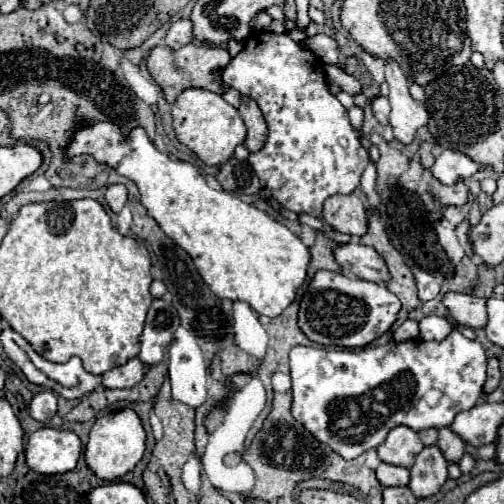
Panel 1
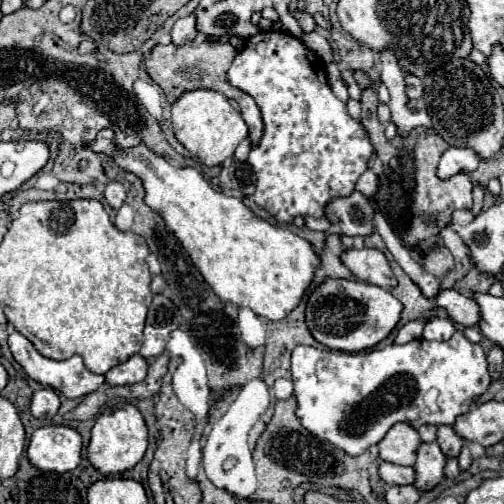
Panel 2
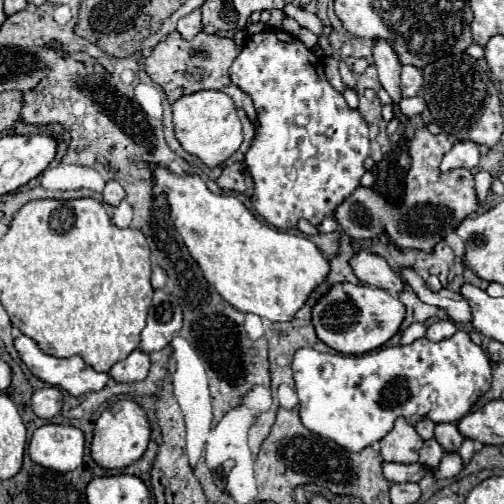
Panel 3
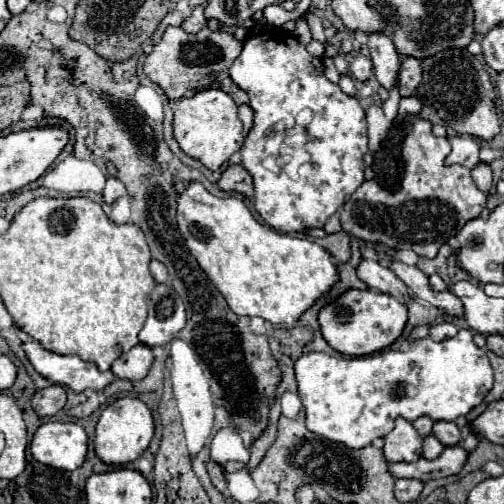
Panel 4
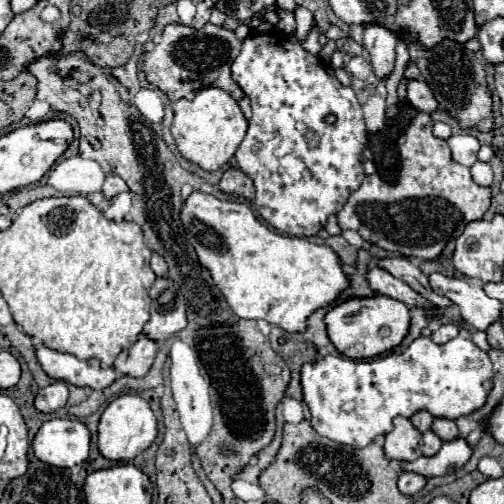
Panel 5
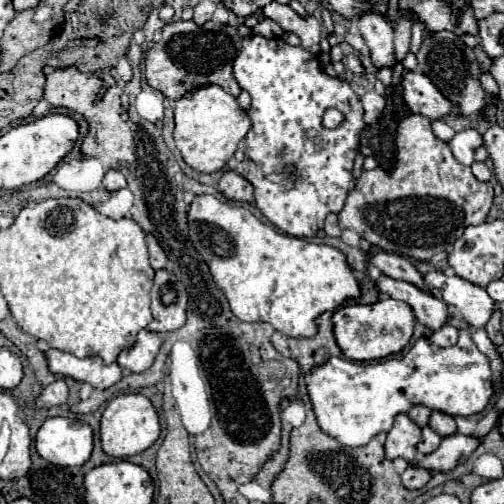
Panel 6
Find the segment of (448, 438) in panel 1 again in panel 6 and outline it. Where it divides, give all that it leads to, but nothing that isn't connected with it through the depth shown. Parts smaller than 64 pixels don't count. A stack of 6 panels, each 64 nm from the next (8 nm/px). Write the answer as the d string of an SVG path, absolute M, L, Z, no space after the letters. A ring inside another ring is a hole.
M432 412L430 428L434 432L438 432L442 438L450 436L450 434L456 434L456 422L454 422L454 418L448 416L448 414L442 414L442 412Z

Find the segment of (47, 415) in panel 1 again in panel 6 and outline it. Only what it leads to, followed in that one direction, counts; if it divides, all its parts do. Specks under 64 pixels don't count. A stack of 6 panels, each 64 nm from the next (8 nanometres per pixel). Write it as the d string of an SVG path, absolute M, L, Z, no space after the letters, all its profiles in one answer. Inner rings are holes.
M58 378L56 382L48 384L42 394L36 398L36 406L38 408L52 408L52 406L62 406L68 400L68 386L62 378Z

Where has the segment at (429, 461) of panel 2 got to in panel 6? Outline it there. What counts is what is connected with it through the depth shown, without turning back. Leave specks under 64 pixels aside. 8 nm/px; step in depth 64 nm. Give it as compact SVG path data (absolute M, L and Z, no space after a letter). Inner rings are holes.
M426 426L426 428L422 428L422 442L418 444L418 452L420 454L430 454L430 452L434 452L438 446L440 446L440 436L430 428L430 426Z

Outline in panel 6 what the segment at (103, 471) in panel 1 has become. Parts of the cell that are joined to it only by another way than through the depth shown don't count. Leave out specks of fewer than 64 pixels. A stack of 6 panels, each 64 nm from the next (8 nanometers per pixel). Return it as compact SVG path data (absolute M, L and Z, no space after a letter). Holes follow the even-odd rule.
M120 394L108 402L102 424L100 424L100 442L102 450L114 458L128 458L144 452L160 436L160 420L152 402L142 394Z

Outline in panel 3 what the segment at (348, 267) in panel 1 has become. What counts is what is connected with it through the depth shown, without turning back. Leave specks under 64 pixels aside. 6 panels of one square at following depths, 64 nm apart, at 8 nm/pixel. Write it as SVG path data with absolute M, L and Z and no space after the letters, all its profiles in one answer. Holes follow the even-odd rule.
M358 250L352 256L350 266L362 284L388 290L392 296L398 296L404 288L402 278L388 266L388 262L380 254L366 254L366 250Z

